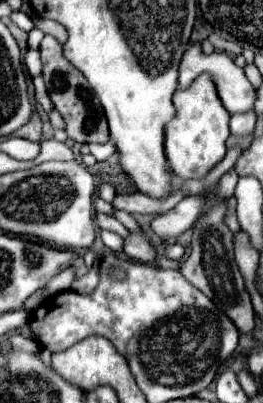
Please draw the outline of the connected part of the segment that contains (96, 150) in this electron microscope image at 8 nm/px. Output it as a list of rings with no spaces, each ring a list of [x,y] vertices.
[[[111,141],[106,144],[89,144],[89,149],[90,153],[96,158],[97,161],[106,160],[117,151]]]

